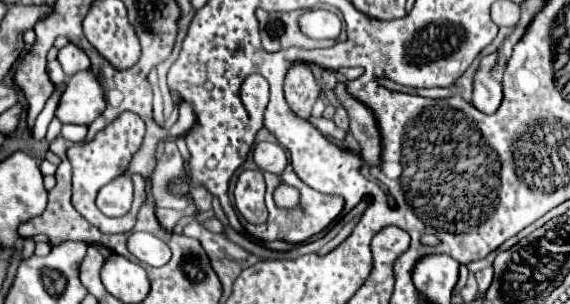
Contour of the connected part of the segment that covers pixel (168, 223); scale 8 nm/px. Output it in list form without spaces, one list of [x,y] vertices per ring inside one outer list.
[[[156,208],[156,217],[159,223],[162,223],[162,227],[166,229],[166,231],[172,231],[172,227],[174,227],[174,223],[182,217],[184,213],[182,211],[174,211],[174,209],[166,209],[166,208]]]

